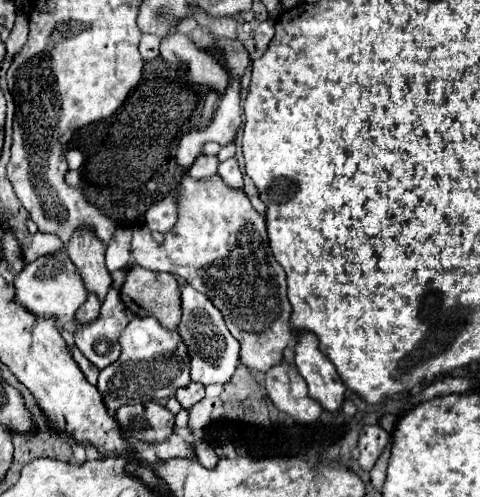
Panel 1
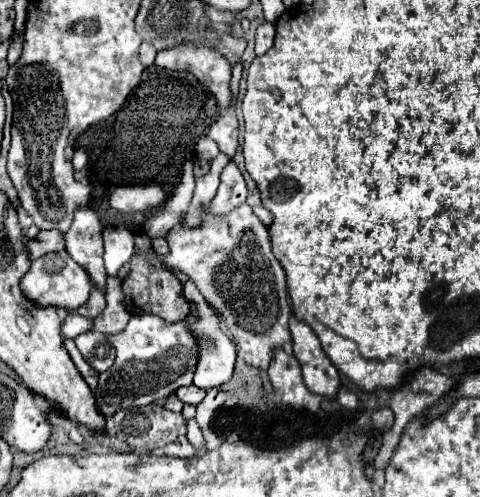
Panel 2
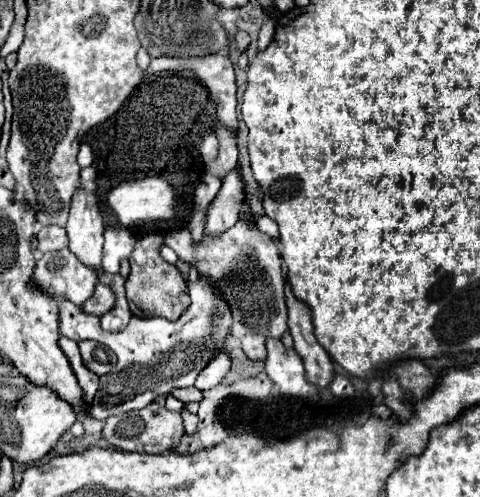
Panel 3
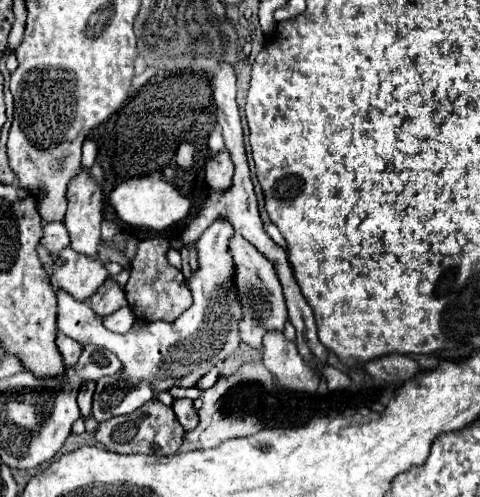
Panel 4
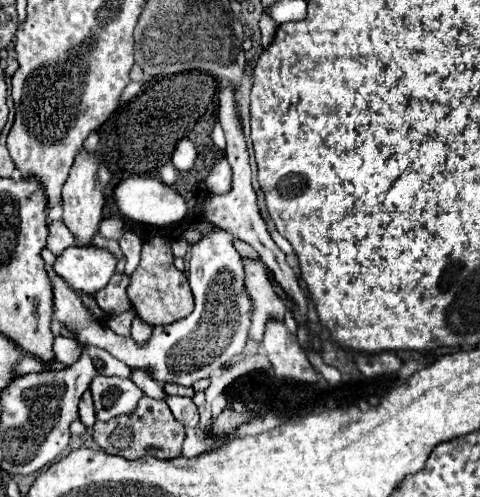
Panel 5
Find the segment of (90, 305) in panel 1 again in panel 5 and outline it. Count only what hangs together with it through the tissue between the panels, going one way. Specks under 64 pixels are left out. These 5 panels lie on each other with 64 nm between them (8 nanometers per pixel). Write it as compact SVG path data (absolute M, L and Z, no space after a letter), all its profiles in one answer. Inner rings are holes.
M114 274L110 278L110 282L100 292L94 294L96 304L98 304L98 308L102 308L102 312L112 316L112 314L120 314L130 308L130 300L126 296L128 280L130 278L124 274Z

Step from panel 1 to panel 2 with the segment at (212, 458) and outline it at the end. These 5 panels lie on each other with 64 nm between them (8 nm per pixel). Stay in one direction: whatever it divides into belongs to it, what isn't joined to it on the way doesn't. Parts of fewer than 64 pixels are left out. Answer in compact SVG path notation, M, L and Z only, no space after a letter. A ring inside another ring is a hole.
M190 420L190 422L188 422L188 440L190 440L190 444L196 448L196 452L204 452L206 440L204 440L202 430L198 428L196 420Z

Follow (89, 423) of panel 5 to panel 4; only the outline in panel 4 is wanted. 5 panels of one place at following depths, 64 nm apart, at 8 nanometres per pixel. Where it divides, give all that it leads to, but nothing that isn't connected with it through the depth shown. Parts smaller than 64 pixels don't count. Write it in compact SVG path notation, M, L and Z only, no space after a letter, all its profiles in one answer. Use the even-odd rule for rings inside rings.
M88 380L88 384L82 384L80 386L80 392L78 392L78 406L80 406L80 412L82 416L90 416L92 412L92 394L96 390L96 380Z

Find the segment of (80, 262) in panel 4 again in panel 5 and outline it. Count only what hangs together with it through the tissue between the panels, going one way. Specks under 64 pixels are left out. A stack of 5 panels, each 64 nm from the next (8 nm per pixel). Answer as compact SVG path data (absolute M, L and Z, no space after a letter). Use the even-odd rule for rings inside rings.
M70 246L56 256L52 268L74 292L94 296L112 278L116 258L108 250L96 246Z

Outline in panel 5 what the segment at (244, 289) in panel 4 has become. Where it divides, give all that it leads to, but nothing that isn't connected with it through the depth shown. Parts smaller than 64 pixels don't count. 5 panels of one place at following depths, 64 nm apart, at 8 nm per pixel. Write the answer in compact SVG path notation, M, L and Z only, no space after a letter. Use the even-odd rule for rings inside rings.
M242 258L244 264L244 282L248 288L248 296L252 296L252 324L248 328L248 338L254 342L260 342L264 336L264 328L268 320L284 320L284 314L288 306L284 300L276 294L274 280L270 278L270 270L260 260L248 260Z

